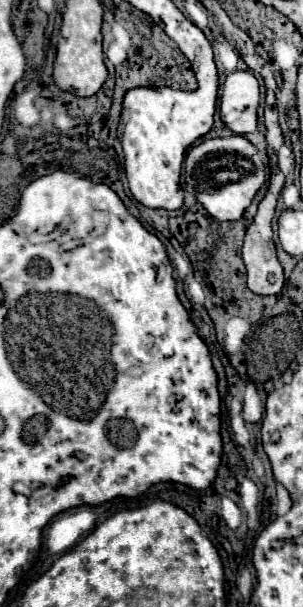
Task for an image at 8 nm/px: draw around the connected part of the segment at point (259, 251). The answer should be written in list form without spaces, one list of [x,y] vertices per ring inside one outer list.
[[[272,173],[268,193],[262,199],[262,203],[258,205],[258,213],[254,217],[254,223],[248,227],[246,237],[244,237],[242,259],[244,259],[244,265],[246,265],[246,273],[248,273],[248,289],[258,293],[258,295],[276,295],[284,287],[284,269],[278,261],[274,239],[272,239],[272,217],[274,217],[274,211],[276,211],[280,191],[284,187],[284,179],[286,177],[282,173]]]

